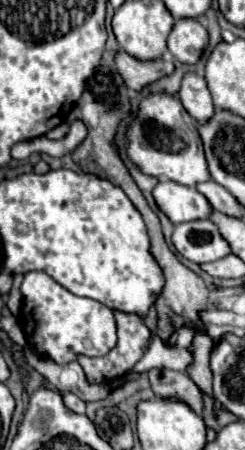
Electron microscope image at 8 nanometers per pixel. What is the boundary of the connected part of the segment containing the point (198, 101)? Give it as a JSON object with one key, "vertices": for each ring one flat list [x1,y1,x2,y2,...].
{"vertices":[[198,73,184,75,178,97,192,119,204,123,204,121,208,121,208,117,212,117,214,103,212,103,212,97,208,93,204,77,200,77]]}

